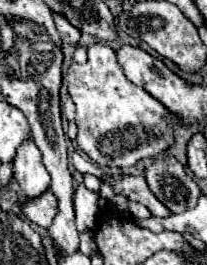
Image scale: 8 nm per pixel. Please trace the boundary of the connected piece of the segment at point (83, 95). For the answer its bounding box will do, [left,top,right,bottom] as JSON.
[67,43,175,167]

